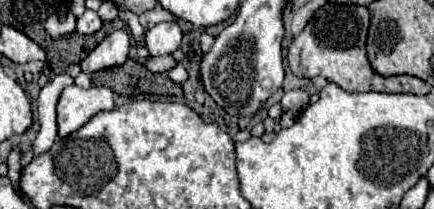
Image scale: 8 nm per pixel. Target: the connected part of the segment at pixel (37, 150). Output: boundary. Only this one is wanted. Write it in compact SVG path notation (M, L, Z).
M58 74L56 78L52 78L46 86L42 86L36 106L38 106L38 122L40 122L40 130L36 134L34 140L34 154L40 156L44 152L50 150L50 146L57 139L57 114L56 106L60 92L72 84L74 78L70 78L68 74Z

